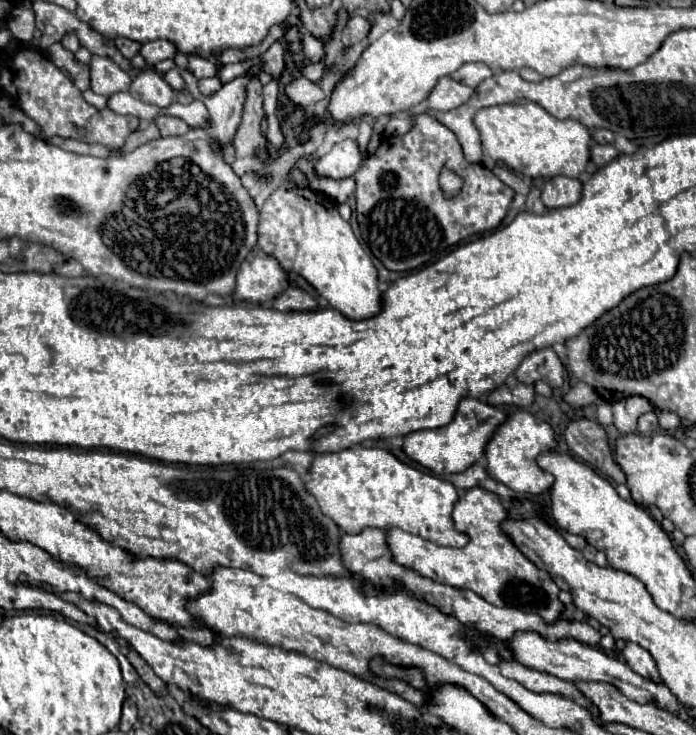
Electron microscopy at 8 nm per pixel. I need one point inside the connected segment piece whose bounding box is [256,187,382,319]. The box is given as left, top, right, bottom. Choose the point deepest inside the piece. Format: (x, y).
(303, 230)

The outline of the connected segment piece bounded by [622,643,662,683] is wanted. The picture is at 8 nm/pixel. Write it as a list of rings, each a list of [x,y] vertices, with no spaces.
[[[626,643],[622,655],[624,655],[626,663],[632,667],[632,671],[636,671],[638,675],[644,675],[644,679],[648,679],[648,681],[662,683],[662,679],[658,675],[658,669],[656,669],[656,663],[646,649],[642,649],[636,643]]]

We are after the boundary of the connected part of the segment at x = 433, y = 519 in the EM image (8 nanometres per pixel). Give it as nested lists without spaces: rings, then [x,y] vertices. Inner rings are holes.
[[[352,447],[340,453],[314,455],[306,489],[316,497],[324,515],[336,521],[344,533],[358,535],[366,527],[398,527],[444,547],[464,547],[470,537],[454,527],[452,509],[458,491],[452,483],[400,463],[384,449]]]

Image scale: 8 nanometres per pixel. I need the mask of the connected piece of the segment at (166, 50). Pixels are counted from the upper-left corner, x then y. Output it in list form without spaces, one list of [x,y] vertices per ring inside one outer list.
[[[150,41],[146,45],[142,45],[140,49],[140,55],[146,59],[146,63],[152,67],[156,65],[158,61],[164,61],[164,59],[174,59],[174,55],[178,53],[176,45],[172,41]]]

